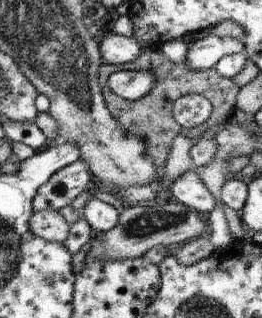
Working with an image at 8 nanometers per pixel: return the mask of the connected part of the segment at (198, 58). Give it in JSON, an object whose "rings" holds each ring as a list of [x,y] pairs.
{"rings":[[[208,34],[204,38],[193,41],[186,53],[184,62],[192,71],[214,68],[224,56],[242,52],[245,44],[240,39]]]}

